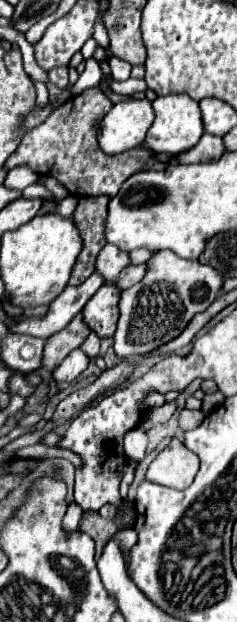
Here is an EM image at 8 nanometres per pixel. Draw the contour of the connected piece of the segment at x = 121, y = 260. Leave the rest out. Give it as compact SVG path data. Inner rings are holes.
M106 244L100 250L100 254L96 256L96 274L100 274L104 278L104 284L114 284L120 270L128 264L130 264L128 252L122 252L116 246Z

